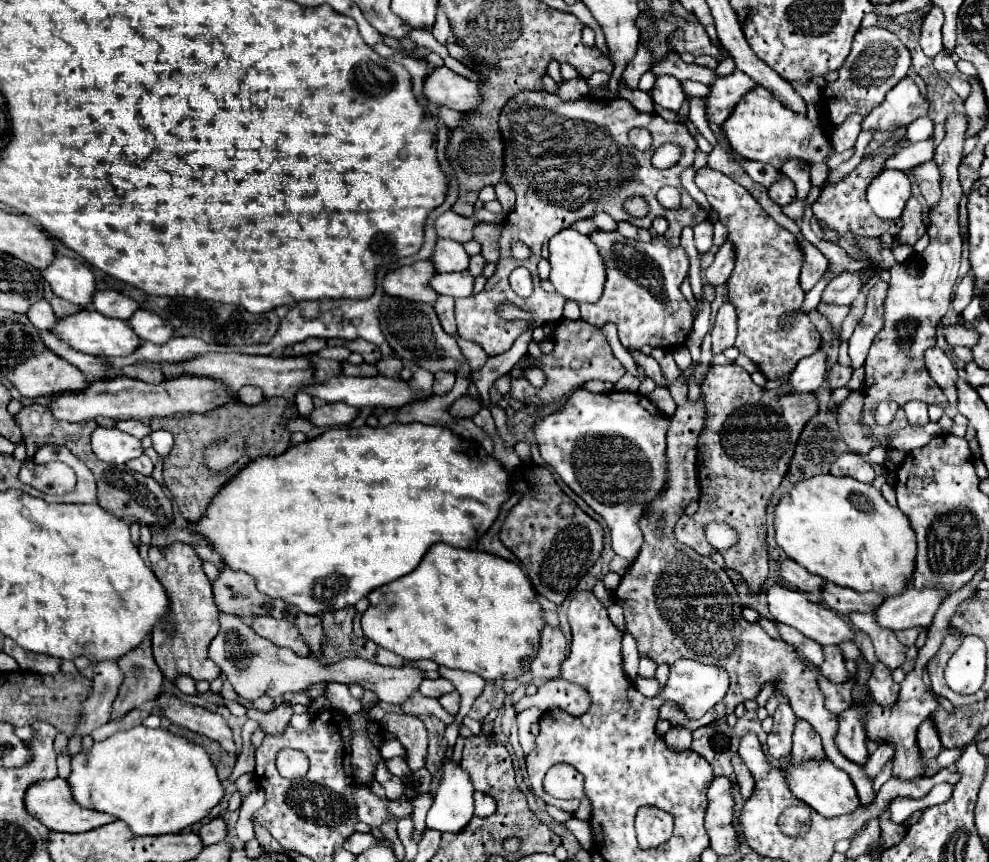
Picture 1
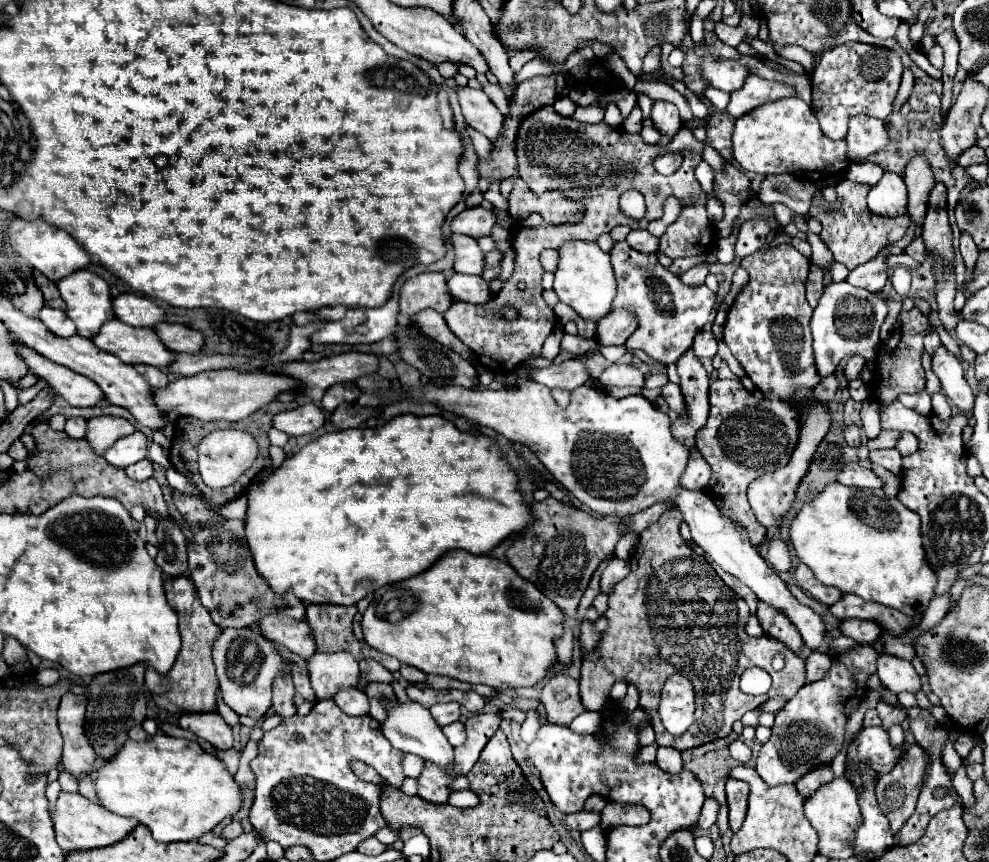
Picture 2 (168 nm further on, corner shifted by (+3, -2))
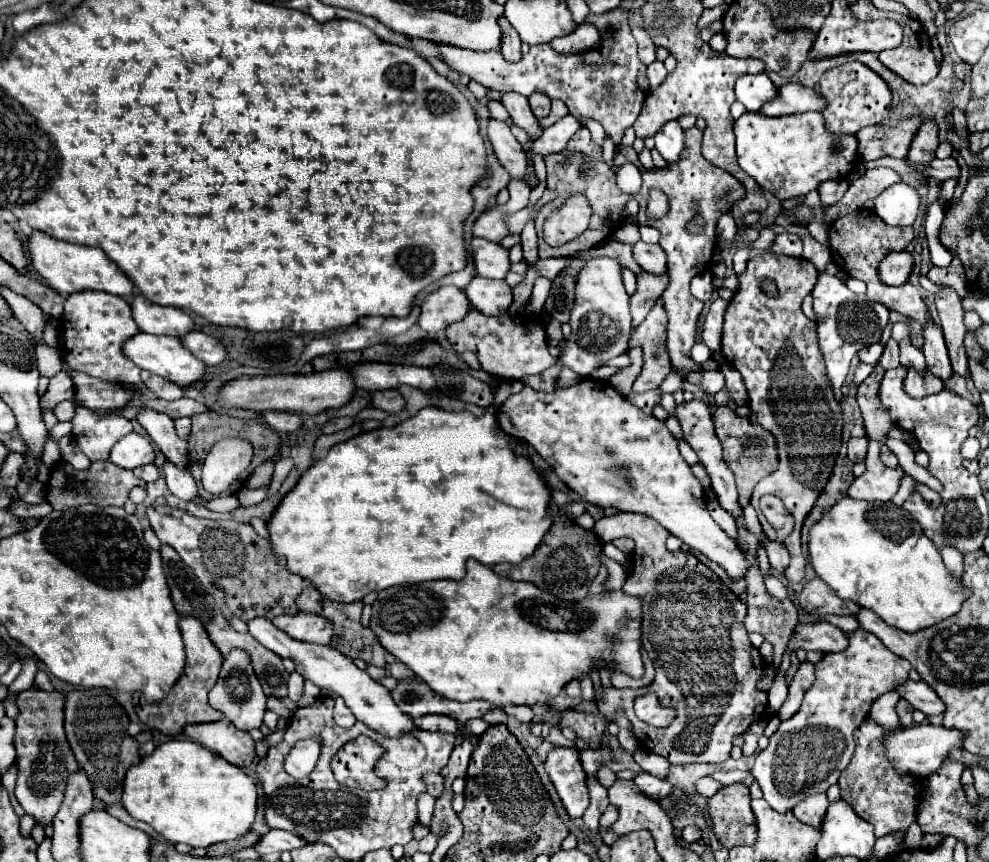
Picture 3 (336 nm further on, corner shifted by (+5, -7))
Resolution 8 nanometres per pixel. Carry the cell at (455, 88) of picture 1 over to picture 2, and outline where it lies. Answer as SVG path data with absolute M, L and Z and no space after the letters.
M469 86L459 88L457 94L459 94L459 104L467 124L477 132L485 134L491 142L497 142L505 120L503 120L503 114L497 110L497 106L489 100L489 96Z

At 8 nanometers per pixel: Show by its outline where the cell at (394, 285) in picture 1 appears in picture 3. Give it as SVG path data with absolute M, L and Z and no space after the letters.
M441 287L429 293L421 303L417 325L429 335L439 335L447 325L463 319L467 311L469 311L469 301L461 289Z

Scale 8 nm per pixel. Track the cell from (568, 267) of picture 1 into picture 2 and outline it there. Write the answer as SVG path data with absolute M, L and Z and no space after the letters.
M567 242L559 250L559 266L555 272L553 290L559 300L569 304L583 320L599 322L611 310L611 304L617 296L617 280L611 266L611 258L595 242Z

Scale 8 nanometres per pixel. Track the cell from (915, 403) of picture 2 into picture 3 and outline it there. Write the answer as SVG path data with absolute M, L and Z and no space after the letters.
M907 369L907 377L905 377L905 383L903 383L903 389L909 397L915 397L915 399L923 399L923 397L929 397L933 393L939 393L943 389L943 381L939 381L935 375L931 373L917 373L915 369Z

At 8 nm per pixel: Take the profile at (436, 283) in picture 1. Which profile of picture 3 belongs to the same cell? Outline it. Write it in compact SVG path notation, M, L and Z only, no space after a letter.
M473 277L471 283L463 291L467 293L471 307L481 311L483 315L501 315L503 311L509 309L513 301L511 287L505 281Z

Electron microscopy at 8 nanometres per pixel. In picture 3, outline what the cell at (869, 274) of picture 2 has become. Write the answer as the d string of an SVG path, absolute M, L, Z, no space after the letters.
M907 251L887 253L879 263L879 277L885 285L903 285L909 279L913 267L913 257Z

